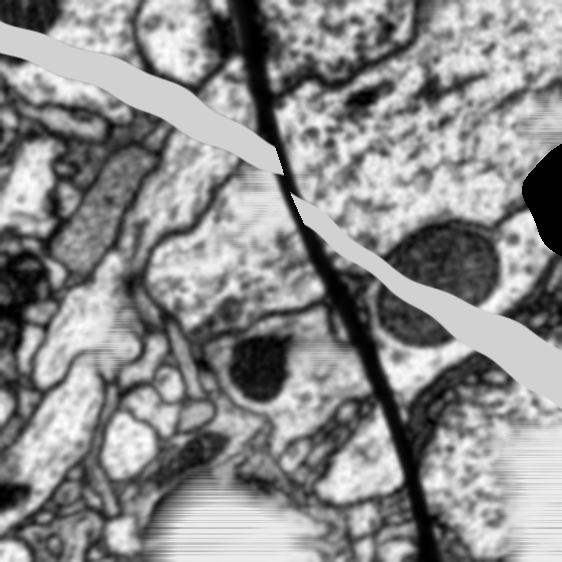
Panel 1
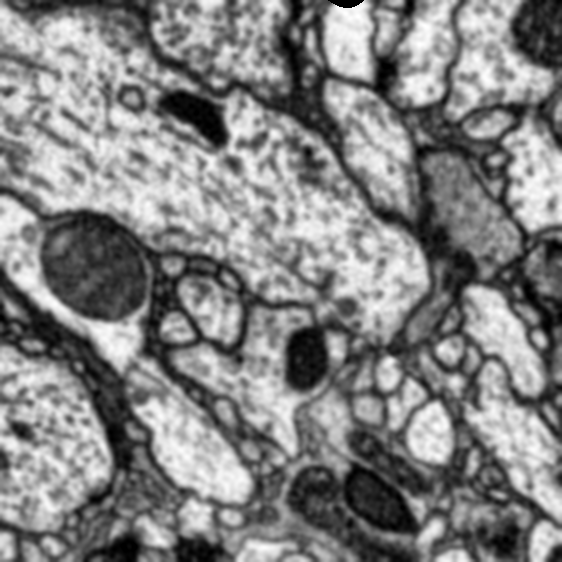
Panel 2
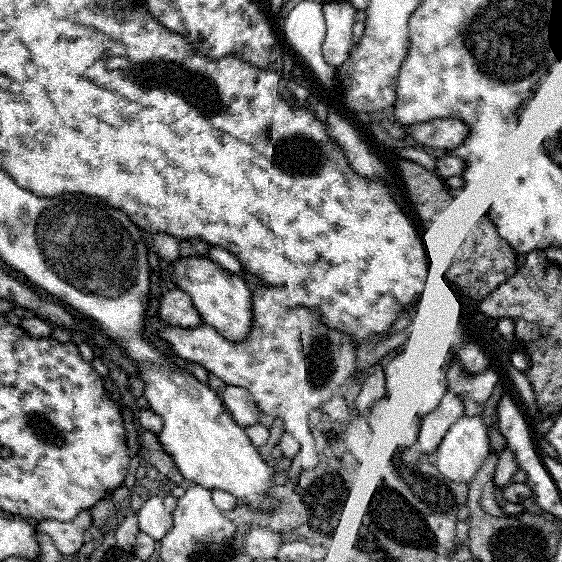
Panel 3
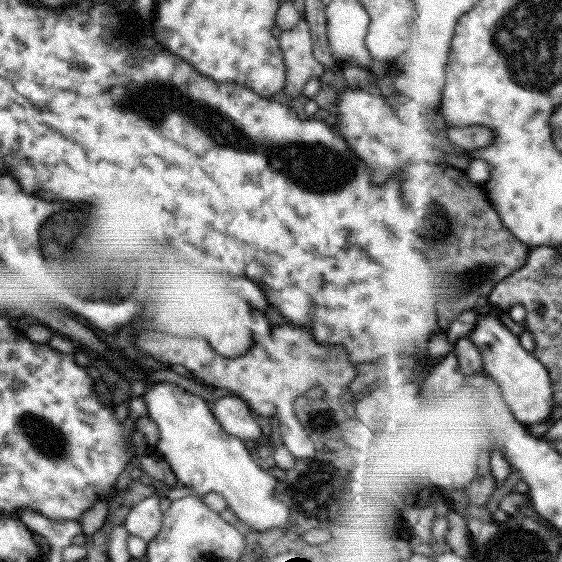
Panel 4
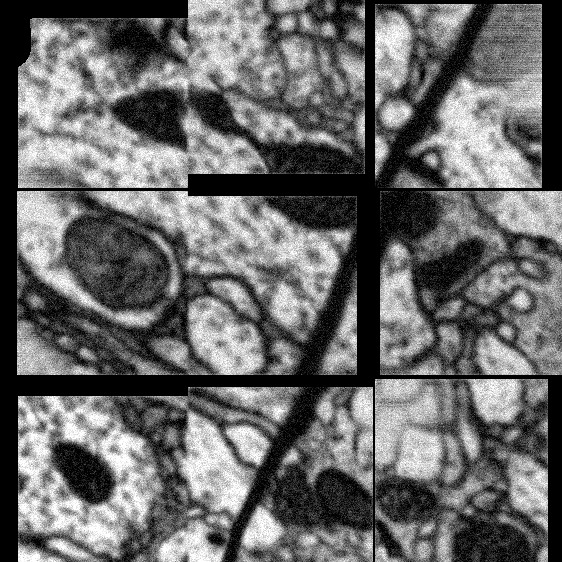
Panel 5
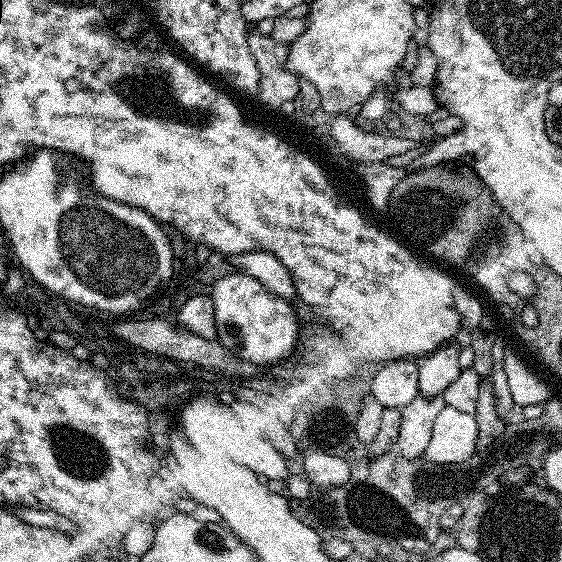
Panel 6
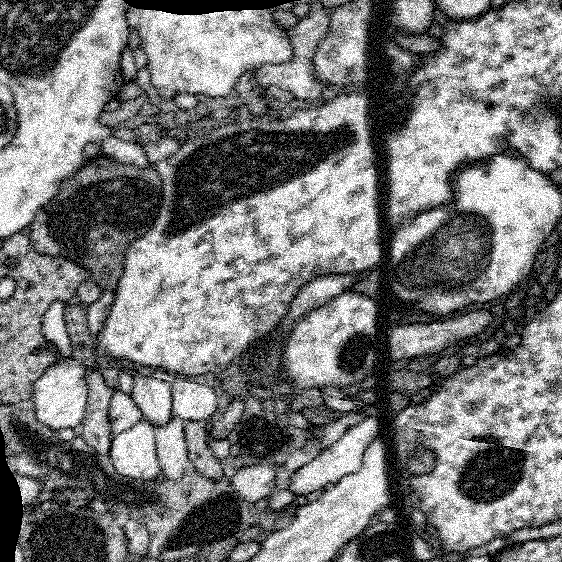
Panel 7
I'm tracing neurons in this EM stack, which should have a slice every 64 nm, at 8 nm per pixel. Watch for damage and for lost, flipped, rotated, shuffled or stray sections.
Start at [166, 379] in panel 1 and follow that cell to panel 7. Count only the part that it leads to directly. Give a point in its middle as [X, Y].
[193, 401]

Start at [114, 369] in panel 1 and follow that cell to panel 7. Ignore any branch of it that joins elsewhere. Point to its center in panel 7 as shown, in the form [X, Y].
[98, 312]

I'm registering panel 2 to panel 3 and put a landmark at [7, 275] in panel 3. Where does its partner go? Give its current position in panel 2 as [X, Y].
[9, 294]

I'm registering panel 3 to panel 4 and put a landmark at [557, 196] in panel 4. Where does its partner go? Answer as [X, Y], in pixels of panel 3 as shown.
[551, 200]

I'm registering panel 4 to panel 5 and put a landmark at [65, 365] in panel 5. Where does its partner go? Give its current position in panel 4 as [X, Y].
[40, 356]

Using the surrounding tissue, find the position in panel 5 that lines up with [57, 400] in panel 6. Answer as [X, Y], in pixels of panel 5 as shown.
[64, 422]

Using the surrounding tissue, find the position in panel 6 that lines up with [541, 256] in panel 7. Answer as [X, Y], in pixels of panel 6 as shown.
[9, 248]

